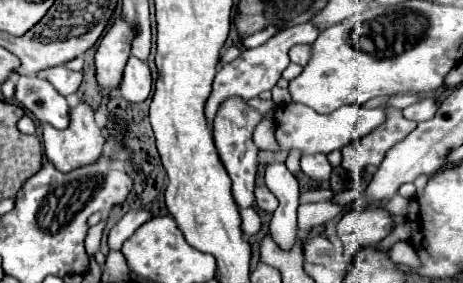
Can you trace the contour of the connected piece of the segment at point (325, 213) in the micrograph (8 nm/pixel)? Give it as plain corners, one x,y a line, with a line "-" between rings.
320,201
320,203
304,203
298,207
298,226
303,231
308,231
314,227
322,227
328,221
332,221
342,207
330,203
330,201

